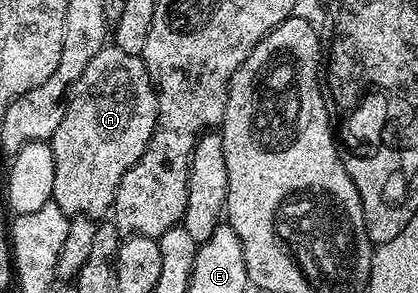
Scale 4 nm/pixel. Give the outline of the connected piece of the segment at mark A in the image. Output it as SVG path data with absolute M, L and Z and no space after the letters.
M107 46L88 62L88 67L80 78L70 86L64 101L66 109L60 126L56 126L54 135L48 143L54 155L56 174L52 178L54 195L52 203L60 206L67 216L101 216L111 211L114 206L114 195L120 186L120 178L144 154L146 143L152 138L152 130L158 117L158 95L150 83L146 64L141 56L124 54L124 50Z

